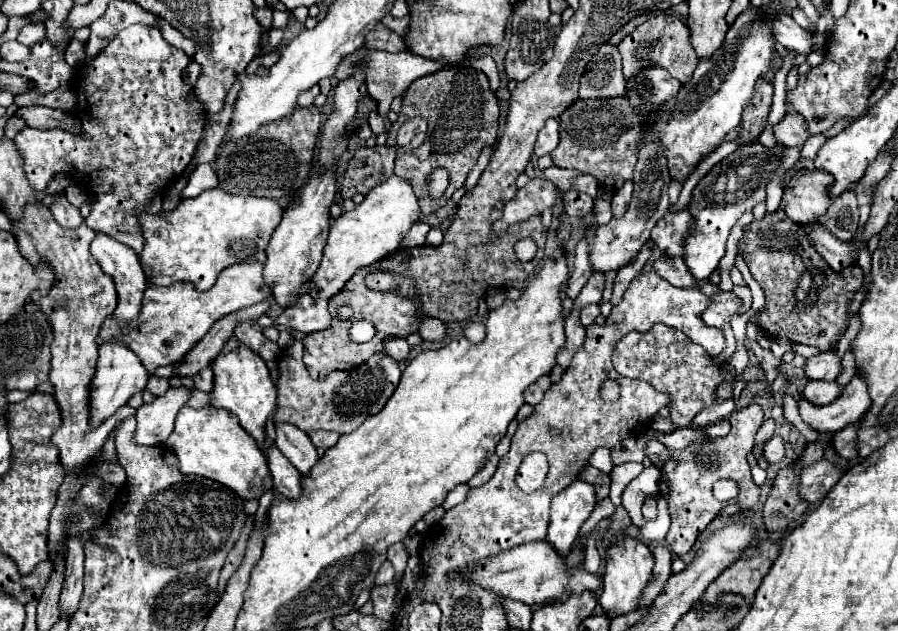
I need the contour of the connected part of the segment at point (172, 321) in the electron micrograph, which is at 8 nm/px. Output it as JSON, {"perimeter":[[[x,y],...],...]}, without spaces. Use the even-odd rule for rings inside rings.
{"perimeter":[[[238,263],[222,271],[214,287],[206,291],[194,289],[192,283],[178,281],[170,287],[148,287],[142,301],[142,313],[134,323],[116,323],[108,317],[100,329],[98,343],[120,341],[130,347],[142,361],[142,365],[152,373],[160,365],[170,365],[180,361],[198,343],[220,317],[250,307],[264,301],[272,293],[272,285],[264,283],[262,263]]]}

